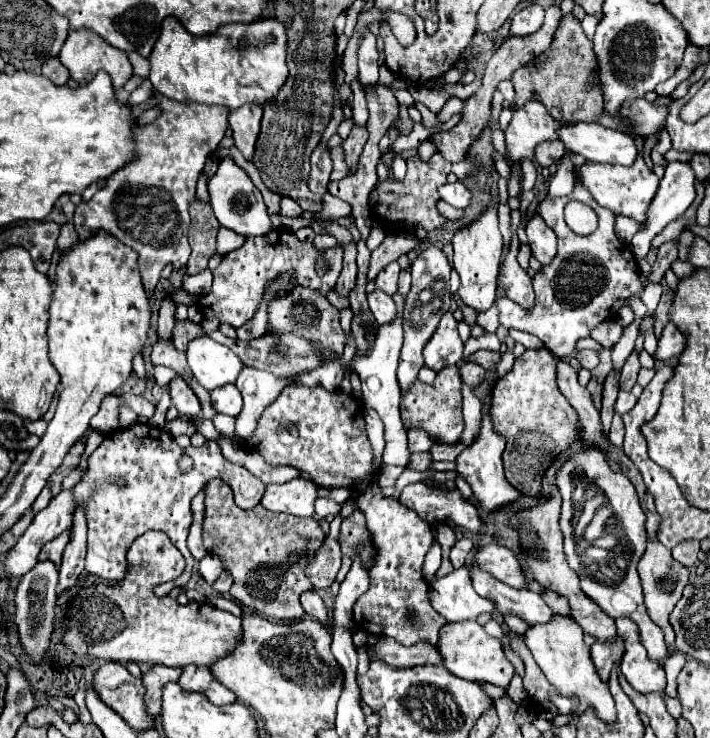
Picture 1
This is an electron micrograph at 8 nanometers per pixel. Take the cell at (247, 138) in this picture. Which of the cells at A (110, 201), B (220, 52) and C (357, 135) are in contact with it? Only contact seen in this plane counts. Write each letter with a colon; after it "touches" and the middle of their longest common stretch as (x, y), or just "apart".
A: touches (227, 118)
B: touches (246, 103)
C: apart

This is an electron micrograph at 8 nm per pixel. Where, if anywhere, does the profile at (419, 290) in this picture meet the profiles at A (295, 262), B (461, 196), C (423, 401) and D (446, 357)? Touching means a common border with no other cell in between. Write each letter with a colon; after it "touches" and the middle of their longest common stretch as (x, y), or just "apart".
A: apart
B: apart
C: touches (409, 385)
D: touches (431, 337)

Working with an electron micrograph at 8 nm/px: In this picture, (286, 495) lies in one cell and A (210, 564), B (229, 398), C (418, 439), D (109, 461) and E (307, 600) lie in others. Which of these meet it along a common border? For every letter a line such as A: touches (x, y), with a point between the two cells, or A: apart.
A: apart
B: apart
C: apart
D: touches (263, 493)
E: apart

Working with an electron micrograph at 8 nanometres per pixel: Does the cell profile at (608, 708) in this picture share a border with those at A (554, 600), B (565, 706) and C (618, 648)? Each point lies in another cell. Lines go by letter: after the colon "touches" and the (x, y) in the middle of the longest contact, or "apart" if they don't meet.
A: touches (563, 616)
B: touches (570, 697)
C: touches (596, 666)

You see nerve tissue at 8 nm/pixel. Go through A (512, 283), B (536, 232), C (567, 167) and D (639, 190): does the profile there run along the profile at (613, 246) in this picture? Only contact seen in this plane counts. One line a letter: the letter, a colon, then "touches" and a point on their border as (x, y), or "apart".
A: touches (521, 305)
B: touches (553, 234)
C: touches (570, 190)
D: touches (592, 195)

